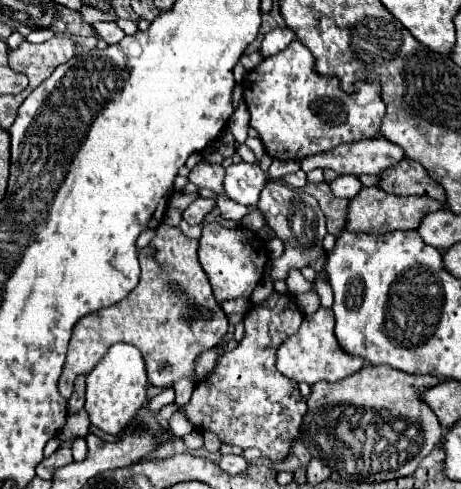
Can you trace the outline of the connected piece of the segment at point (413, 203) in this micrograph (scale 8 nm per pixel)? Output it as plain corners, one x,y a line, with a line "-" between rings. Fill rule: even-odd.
377,186
361,188
361,192
349,202
347,210
347,230
351,232
367,232
367,234
385,234
393,230
409,230
417,228
421,220
435,210
445,210
445,204
435,202
429,196
391,196

